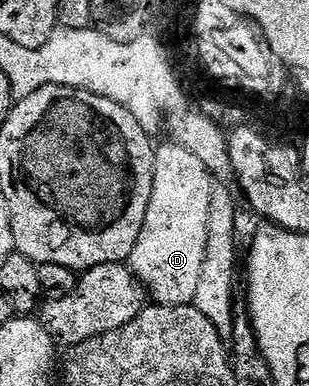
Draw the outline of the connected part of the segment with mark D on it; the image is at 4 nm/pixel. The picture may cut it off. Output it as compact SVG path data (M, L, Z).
M165 142L156 148L150 207L146 210L146 222L142 226L142 234L138 234L138 242L134 246L132 256L140 264L148 260L148 273L143 273L142 279L149 297L157 305L192 304L194 294L198 294L202 262L206 262L206 234L210 226L210 202L213 191L214 177L202 162L202 158L171 142Z

